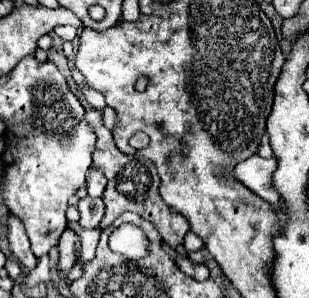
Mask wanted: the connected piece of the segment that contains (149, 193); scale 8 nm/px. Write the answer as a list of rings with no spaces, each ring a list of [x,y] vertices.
[[[88,110],[86,112],[86,122],[90,122],[94,126],[94,132],[98,136],[98,142],[96,142],[96,150],[94,150],[94,168],[100,168],[104,170],[106,178],[108,178],[108,186],[104,190],[104,204],[106,204],[106,214],[100,222],[102,228],[108,228],[122,212],[136,212],[140,214],[144,220],[152,222],[154,228],[160,232],[162,240],[166,244],[170,244],[172,248],[176,248],[178,244],[184,242],[184,236],[186,232],[190,230],[186,218],[178,212],[174,212],[172,208],[168,208],[160,194],[158,194],[158,188],[160,188],[160,176],[154,168],[152,162],[138,162],[136,158],[132,156],[126,156],[122,154],[116,144],[114,144],[114,138],[112,138],[112,132],[104,126],[102,122],[102,112],[100,110]]]

